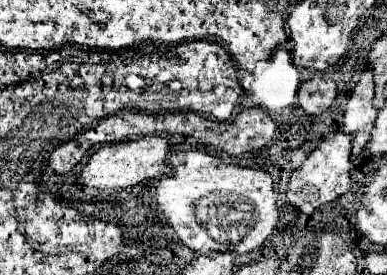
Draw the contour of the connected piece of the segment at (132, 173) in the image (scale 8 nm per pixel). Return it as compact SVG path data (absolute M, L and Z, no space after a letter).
M137 138L137 140L125 140L111 146L103 146L89 158L89 164L83 166L79 182L83 186L93 186L101 190L117 190L117 188L141 184L169 170L167 152L169 152L167 138Z

